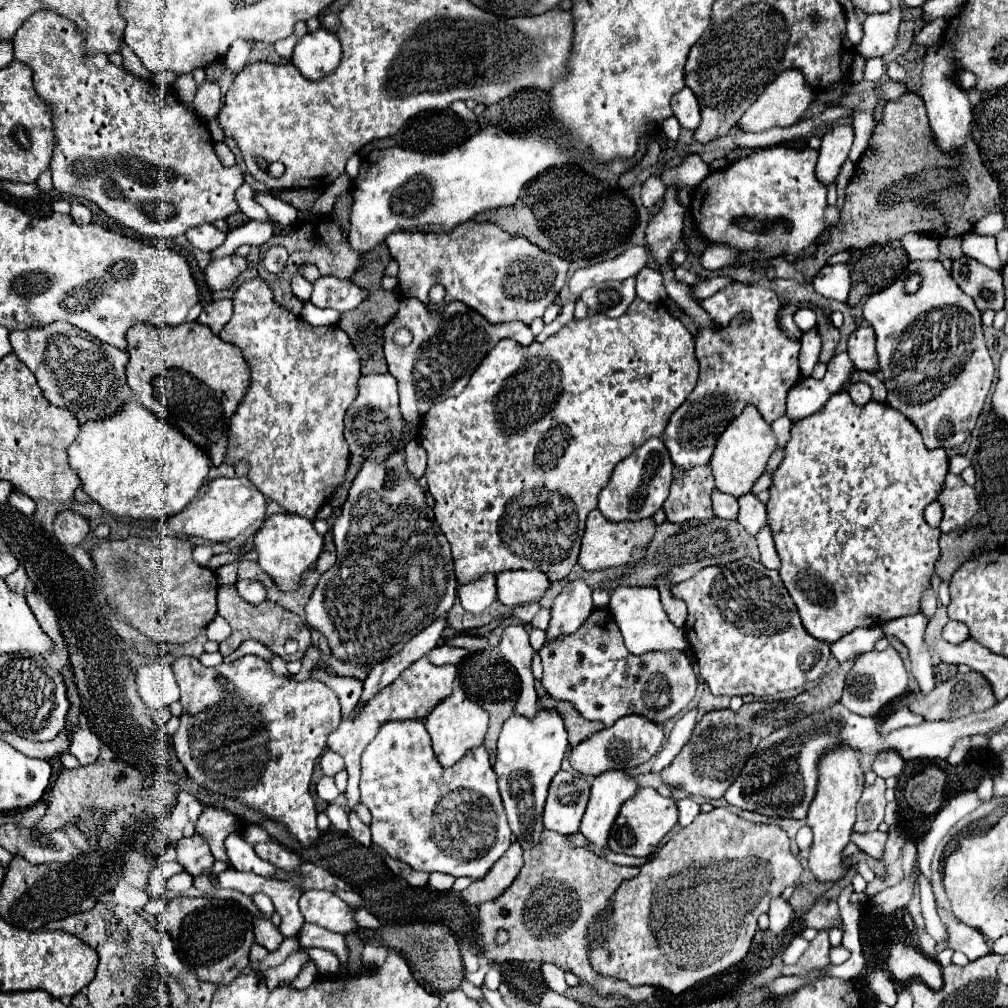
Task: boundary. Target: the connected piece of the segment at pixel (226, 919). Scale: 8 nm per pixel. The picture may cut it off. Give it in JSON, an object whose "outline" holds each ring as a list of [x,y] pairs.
{"outline":[[[176,896],[170,898],[164,912],[156,916],[156,922],[174,940],[180,960],[204,982],[230,984],[250,964],[248,952],[252,946],[252,916],[234,900]]]}

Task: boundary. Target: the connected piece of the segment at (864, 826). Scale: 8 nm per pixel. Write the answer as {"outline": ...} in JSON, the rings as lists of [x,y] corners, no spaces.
{"outline":[[[876,778],[872,786],[866,786],[860,800],[858,800],[858,814],[856,814],[856,832],[870,832],[878,830],[878,824],[884,820],[884,808],[886,808],[886,798],[884,798],[884,778]]]}

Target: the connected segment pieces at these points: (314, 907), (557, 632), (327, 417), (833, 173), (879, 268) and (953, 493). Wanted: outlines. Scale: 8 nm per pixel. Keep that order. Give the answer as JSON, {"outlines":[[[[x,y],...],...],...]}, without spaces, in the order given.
{"outlines":[[[[306,890],[300,898],[300,912],[306,922],[332,932],[348,934],[356,928],[352,908],[338,894],[328,890]]],[[[582,578],[568,582],[552,604],[552,610],[550,610],[552,618],[546,630],[548,634],[546,640],[554,640],[562,634],[576,632],[592,610],[594,610],[594,604],[592,604],[590,586]]],[[[250,278],[240,284],[232,302],[234,314],[218,336],[238,346],[246,362],[250,362],[250,388],[234,416],[230,416],[224,464],[236,466],[240,460],[248,462],[246,478],[268,500],[274,500],[286,512],[314,520],[324,502],[340,488],[348,470],[350,451],[344,437],[344,414],[358,396],[358,380],[362,376],[358,352],[354,352],[354,344],[350,344],[342,328],[310,326],[300,316],[274,302],[274,294],[262,278]]],[[[832,126],[826,130],[822,136],[822,146],[820,146],[820,156],[816,164],[816,176],[820,182],[830,184],[836,180],[844,160],[848,158],[850,146],[854,140],[854,128],[852,126]]],[[[854,252],[848,260],[850,272],[852,272],[852,288],[848,294],[846,304],[856,306],[864,296],[876,294],[884,288],[888,288],[908,266],[908,254],[906,252],[894,252],[894,254],[858,254]]],[[[956,474],[946,476],[946,486],[940,492],[938,502],[944,508],[944,518],[940,522],[942,532],[952,532],[952,530],[966,528],[980,510],[974,488],[968,486]]]]}

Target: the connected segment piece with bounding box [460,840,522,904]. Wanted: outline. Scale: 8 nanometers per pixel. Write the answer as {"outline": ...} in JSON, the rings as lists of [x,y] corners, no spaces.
{"outline":[[[516,840],[510,844],[506,854],[492,866],[490,872],[482,880],[474,880],[466,890],[460,892],[460,896],[468,904],[494,900],[514,882],[520,870],[522,870],[522,844]]]}

